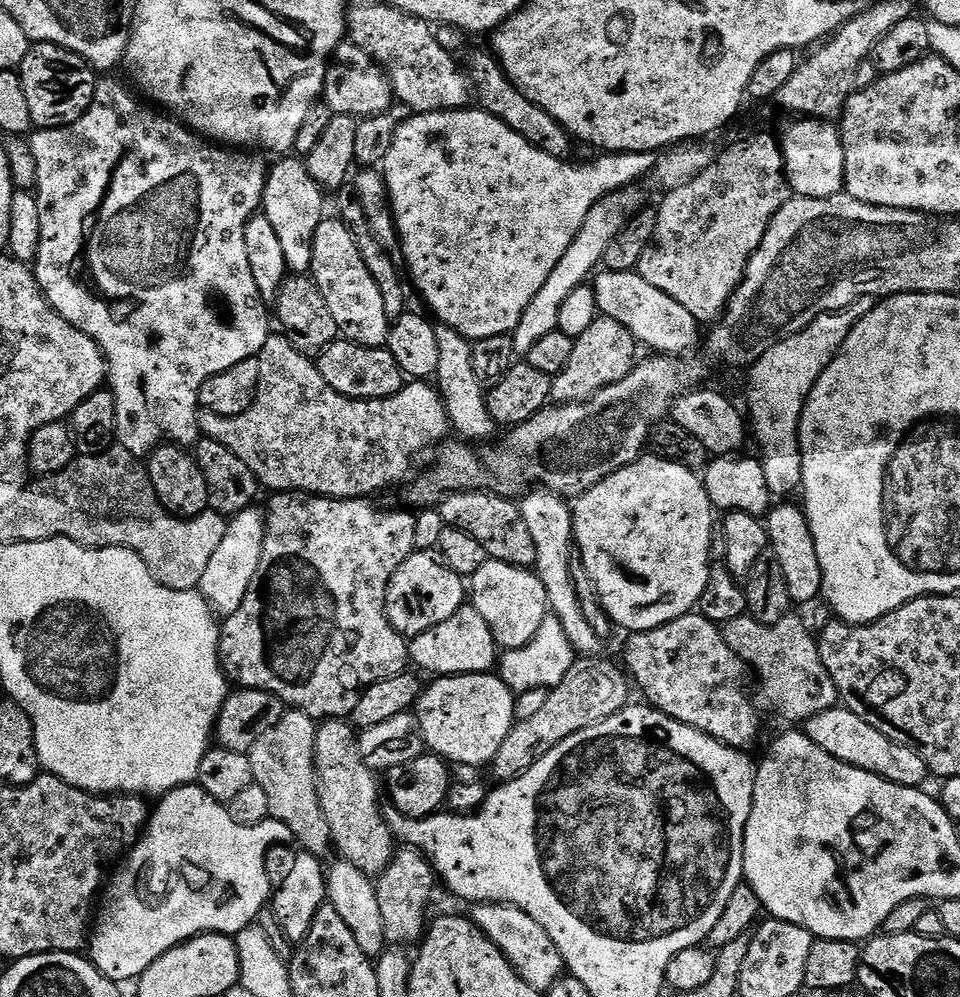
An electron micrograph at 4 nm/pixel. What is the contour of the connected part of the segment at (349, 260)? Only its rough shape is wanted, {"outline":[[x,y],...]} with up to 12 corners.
{"outline":[[326,218],[315,280],[343,339],[387,345],[394,320],[357,233]]}

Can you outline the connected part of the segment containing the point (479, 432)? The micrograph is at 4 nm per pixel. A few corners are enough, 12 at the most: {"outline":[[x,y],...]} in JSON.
{"outline":[[436,324],[434,380],[448,422],[469,441],[498,425],[474,374],[472,344]]}

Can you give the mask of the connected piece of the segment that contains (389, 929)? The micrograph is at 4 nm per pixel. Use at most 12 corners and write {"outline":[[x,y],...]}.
{"outline":[[397,851],[375,881],[389,945],[415,945],[438,877],[423,852]]}

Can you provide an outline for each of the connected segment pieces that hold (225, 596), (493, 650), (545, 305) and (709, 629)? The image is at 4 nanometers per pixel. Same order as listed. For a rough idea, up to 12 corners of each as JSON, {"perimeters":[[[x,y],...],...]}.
{"perimeters":[[[257,508],[228,520],[198,591],[224,618],[257,583],[270,528]],[[465,606],[411,637],[421,673],[469,676],[497,667],[486,618]],[[625,186],[603,196],[518,322],[517,357],[559,329],[562,306],[603,265],[641,207]],[[721,625],[636,630],[623,663],[651,707],[751,749],[760,716]]]}

